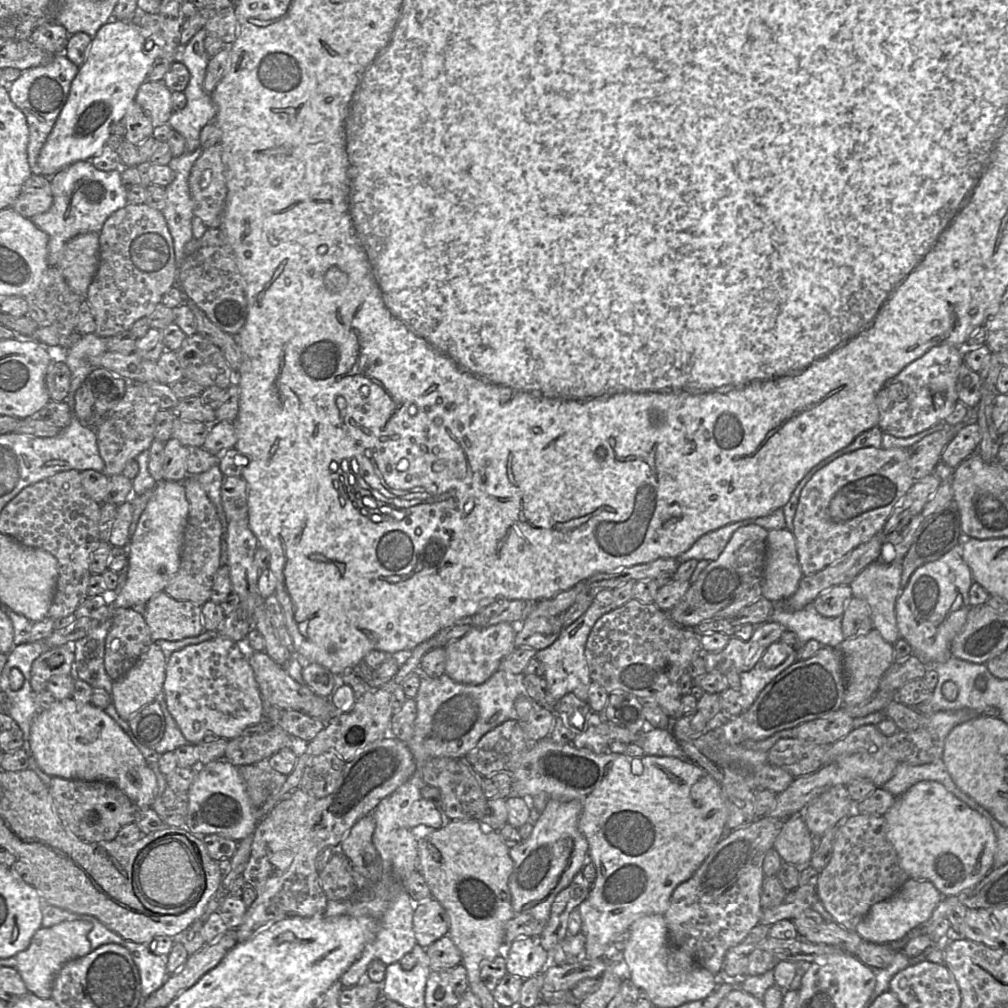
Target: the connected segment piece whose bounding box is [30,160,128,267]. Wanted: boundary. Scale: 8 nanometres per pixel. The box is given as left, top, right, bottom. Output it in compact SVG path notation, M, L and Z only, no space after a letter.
M80 160L63 168L50 178L53 203L44 213L30 220L48 234L49 267L55 267L62 258L65 244L73 237L88 233L100 233L105 220L118 209L126 206L127 190L121 182L120 170L102 171L89 160Z

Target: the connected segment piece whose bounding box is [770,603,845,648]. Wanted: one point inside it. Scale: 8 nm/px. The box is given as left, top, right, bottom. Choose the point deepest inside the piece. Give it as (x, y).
(807, 623)

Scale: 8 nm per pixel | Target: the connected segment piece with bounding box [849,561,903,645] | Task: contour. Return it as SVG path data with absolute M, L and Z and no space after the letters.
M875 561L849 584L853 596L869 604L873 628L892 645L901 638L895 606L900 595L902 570L899 562L884 564Z

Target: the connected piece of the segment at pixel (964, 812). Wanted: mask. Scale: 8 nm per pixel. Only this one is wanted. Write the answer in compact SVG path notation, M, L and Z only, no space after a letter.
M920 781L909 788L905 793L896 797L894 804L883 815L886 820L886 836L894 847L902 869L910 878L929 880L942 893L943 896L953 896L966 890L981 881L993 868L994 854L997 840L991 823L987 818L970 808L966 803L959 800L954 794L949 792L941 783L937 781Z

